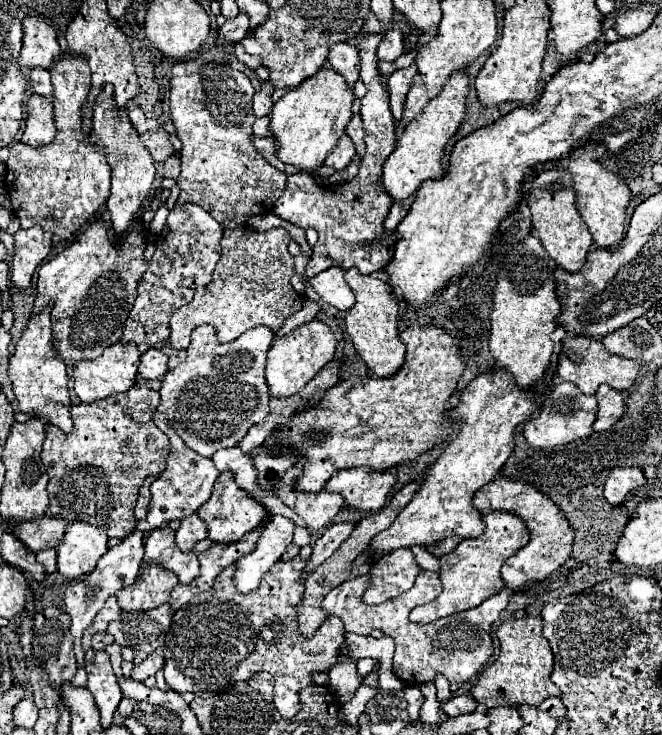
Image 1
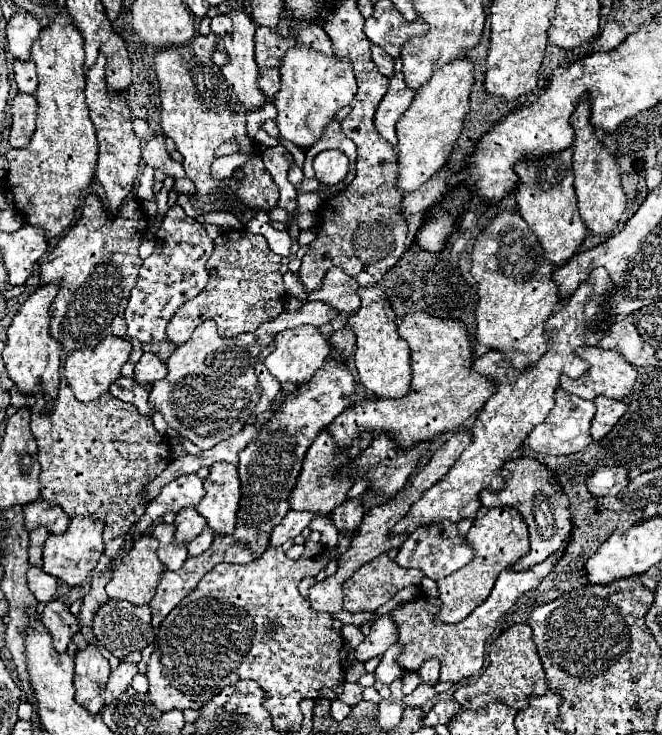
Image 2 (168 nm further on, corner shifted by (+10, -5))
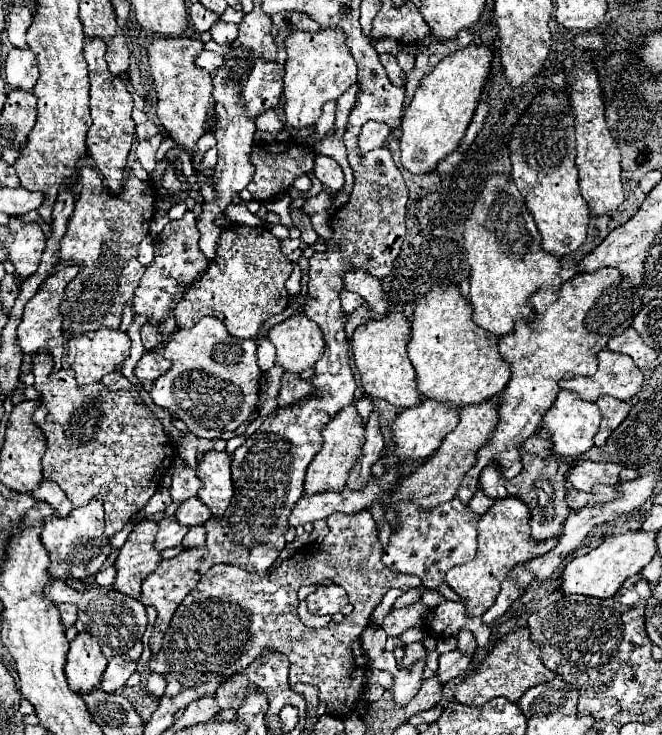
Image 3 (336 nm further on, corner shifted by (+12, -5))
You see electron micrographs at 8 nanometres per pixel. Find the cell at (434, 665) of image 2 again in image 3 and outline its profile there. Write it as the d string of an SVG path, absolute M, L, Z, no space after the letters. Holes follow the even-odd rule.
M420 643L416 645L406 645L404 647L404 657L408 657L410 661L416 661L416 659L426 659L426 651Z

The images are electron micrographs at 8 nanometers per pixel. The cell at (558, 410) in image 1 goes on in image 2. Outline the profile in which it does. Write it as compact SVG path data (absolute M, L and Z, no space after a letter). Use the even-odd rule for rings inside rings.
M562 387L556 389L556 405L548 413L548 417L536 425L530 435L526 437L526 445L536 453L548 453L548 455L568 455L582 451L592 443L590 437L590 421L596 413L596 405L592 401L584 401L576 395L566 393Z

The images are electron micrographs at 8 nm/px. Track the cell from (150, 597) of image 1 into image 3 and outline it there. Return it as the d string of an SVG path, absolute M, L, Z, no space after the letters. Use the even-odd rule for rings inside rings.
M142 519L134 525L116 557L116 591L126 593L134 599L140 597L140 585L144 577L148 577L148 573L154 573L156 565L162 561L160 551L156 551L152 545L156 533L158 523L154 519Z

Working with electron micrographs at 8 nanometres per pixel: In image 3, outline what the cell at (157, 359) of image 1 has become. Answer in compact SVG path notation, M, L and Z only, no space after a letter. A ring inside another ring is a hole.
M150 351L150 353L142 355L142 359L138 361L134 373L136 373L136 377L142 379L142 381L146 381L146 379L156 381L162 373L166 373L168 367L170 367L170 361L164 359L162 353L158 353L158 351Z

